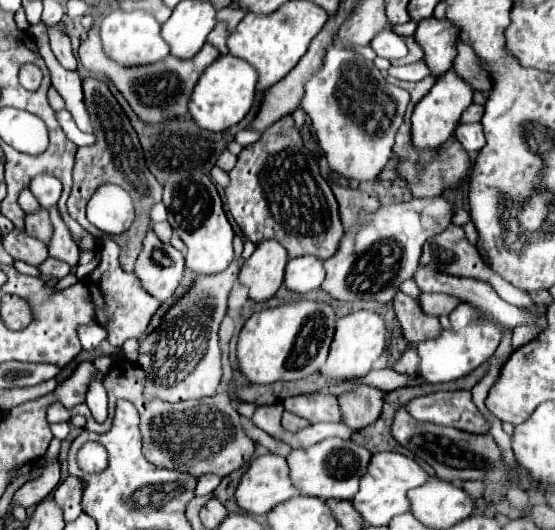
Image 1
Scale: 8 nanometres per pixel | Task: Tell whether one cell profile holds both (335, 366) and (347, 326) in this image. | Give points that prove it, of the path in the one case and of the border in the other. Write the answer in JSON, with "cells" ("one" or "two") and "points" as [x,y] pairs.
{"cells":"one","points":[[343,346]]}

